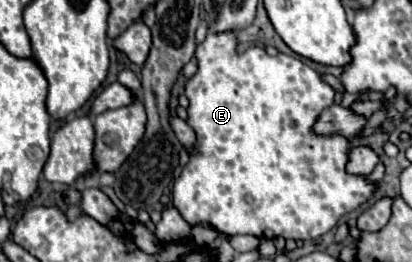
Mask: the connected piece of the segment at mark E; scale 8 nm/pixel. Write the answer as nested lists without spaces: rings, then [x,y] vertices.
[[[222,32],[222,34],[208,34],[206,40],[202,44],[198,44],[196,48],[196,58],[198,58],[198,72],[188,80],[186,84],[186,98],[190,100],[190,108],[188,108],[188,124],[194,128],[198,144],[196,144],[196,152],[190,156],[190,162],[184,166],[180,178],[174,182],[174,190],[172,190],[172,204],[174,208],[182,214],[182,218],[188,224],[198,224],[198,222],[208,222],[214,228],[226,232],[226,234],[252,234],[256,238],[294,238],[294,240],[316,240],[322,234],[330,232],[336,222],[350,210],[358,208],[362,202],[366,202],[372,192],[374,192],[374,184],[370,184],[366,178],[362,176],[352,176],[346,174],[346,160],[348,160],[348,140],[340,138],[340,136],[332,136],[332,138],[322,138],[316,136],[312,132],[312,124],[316,122],[316,118],[320,116],[320,112],[332,104],[334,100],[334,90],[320,80],[320,74],[316,70],[312,70],[310,66],[306,66],[302,60],[286,56],[286,54],[278,54],[278,56],[268,56],[264,48],[248,48],[246,52],[238,54],[236,52],[236,34],[234,32]]]

